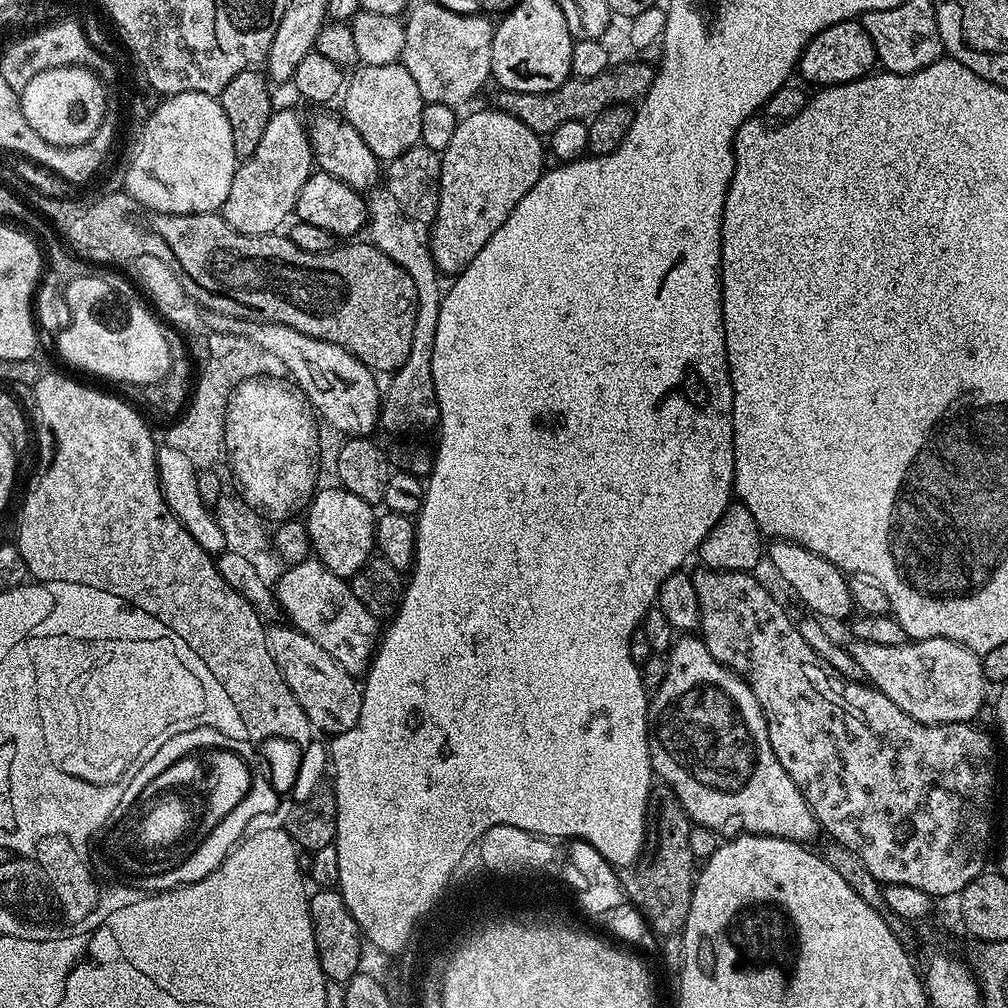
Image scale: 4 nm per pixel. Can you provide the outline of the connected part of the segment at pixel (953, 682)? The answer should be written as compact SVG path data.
M926 638L898 646L875 645L874 642L859 639L853 644L850 651L854 661L864 671L865 681L886 694L886 698L890 698L894 706L906 710L910 718L923 724L962 724L977 719L975 716L984 704L984 691L989 691L990 685L984 678L981 657L966 646L946 638Z

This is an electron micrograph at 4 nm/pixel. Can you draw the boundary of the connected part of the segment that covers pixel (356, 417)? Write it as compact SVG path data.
M215 314L207 317L209 329L213 333L227 333L241 338L247 338L260 345L269 357L281 360L288 367L287 375L306 394L306 398L312 403L313 409L321 421L337 430L348 438L368 438L373 435L372 431L381 423L381 401L382 388L376 385L377 377L371 368L364 365L360 359L346 351L342 346L334 346L325 340L310 338L290 326L281 324L257 324L250 320L239 320L233 316L217 316Z

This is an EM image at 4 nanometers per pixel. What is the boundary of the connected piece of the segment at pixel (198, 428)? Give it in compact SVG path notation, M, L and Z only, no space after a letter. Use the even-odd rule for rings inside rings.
M216 376L206 380L197 379L182 415L173 423L177 424L165 434L163 443L174 450L182 450L182 454L190 458L190 462L197 470L215 469L218 458L226 453L224 431L228 428L234 389L236 384L230 379L219 379Z

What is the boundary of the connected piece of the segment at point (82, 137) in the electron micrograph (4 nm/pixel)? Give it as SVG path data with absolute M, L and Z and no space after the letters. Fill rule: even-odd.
M47 68L42 74L34 74L21 90L20 105L30 130L35 130L38 138L54 146L73 148L86 143L99 130L105 120L108 97L101 77L87 68Z

